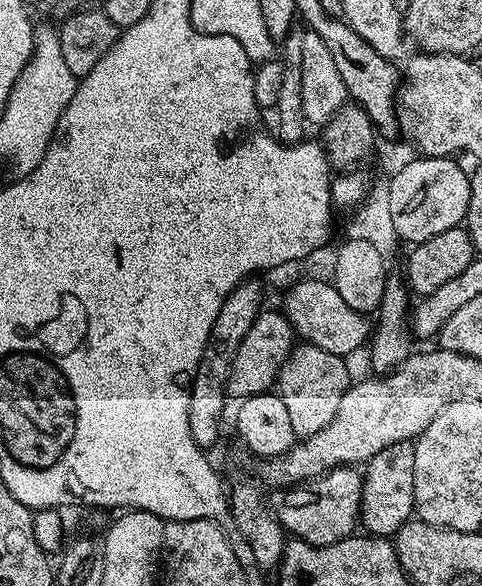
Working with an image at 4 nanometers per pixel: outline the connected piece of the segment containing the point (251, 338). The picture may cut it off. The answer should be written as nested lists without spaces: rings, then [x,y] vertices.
[[[264,309],[253,321],[249,333],[245,333],[245,341],[241,341],[241,349],[237,349],[237,357],[233,357],[233,365],[229,369],[227,382],[228,396],[251,398],[254,395],[270,392],[276,386],[279,370],[291,356],[297,346],[297,336],[291,322],[282,310]]]

